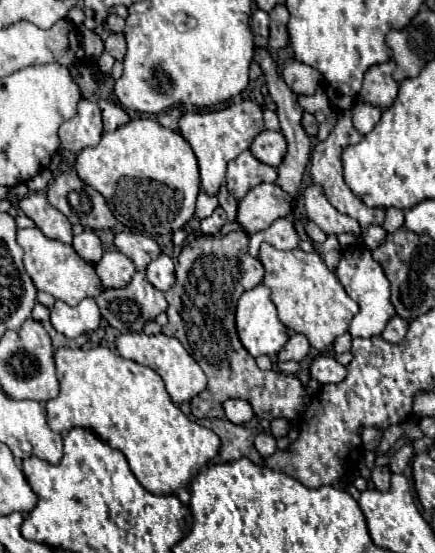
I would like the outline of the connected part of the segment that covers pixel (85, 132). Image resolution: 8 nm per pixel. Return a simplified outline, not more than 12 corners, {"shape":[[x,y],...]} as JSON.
{"shape":[[81,99],[77,115],[59,127],[61,147],[95,147],[103,133],[99,105]]}

